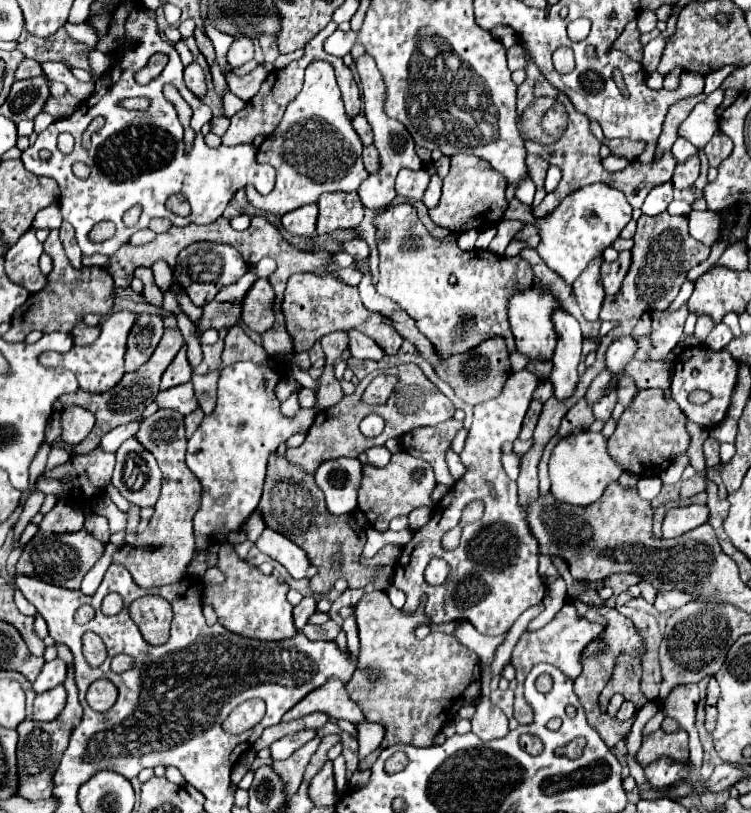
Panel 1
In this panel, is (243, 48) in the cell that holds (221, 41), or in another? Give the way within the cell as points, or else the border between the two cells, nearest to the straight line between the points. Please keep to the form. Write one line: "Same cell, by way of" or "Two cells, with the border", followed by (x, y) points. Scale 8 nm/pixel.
Two cells, with the border (229, 70), (227, 62), (227, 52), (229, 52), (229, 48), (231, 48), (231, 44), (233, 44), (235, 39)

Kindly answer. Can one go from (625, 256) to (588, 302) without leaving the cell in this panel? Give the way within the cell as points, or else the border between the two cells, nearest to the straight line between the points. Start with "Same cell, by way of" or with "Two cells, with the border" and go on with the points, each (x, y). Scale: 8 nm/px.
Two cells, with the border (604, 261), (600, 267), (600, 275), (601, 282), (603, 283), (603, 288), (606, 295)

